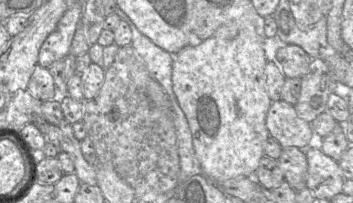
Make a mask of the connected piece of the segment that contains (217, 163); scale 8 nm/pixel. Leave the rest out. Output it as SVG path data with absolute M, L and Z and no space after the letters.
M234 20L222 25L213 36L197 46L188 45L173 55L172 84L178 103L192 133L200 170L210 181L219 184L238 176L254 177L270 134L266 116L272 100L265 86L267 60L263 39L248 20Z

